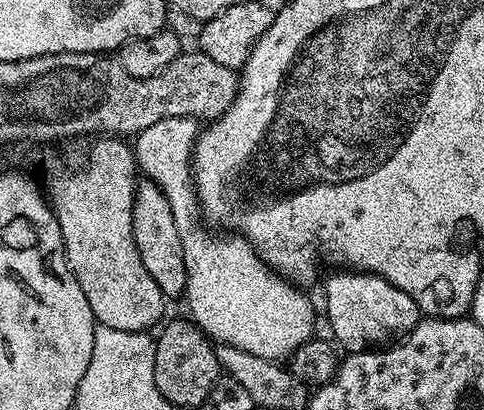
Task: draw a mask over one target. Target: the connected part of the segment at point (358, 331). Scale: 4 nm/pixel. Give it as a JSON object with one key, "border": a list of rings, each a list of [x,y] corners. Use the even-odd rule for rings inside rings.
{"border":[[[343,269],[331,276],[325,285],[325,313],[331,319],[335,341],[345,347],[346,352],[370,350],[393,340],[403,338],[416,326],[421,318],[419,306],[407,293],[397,289],[379,275]]]}

